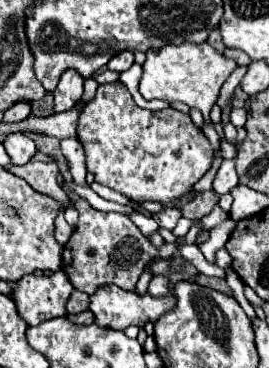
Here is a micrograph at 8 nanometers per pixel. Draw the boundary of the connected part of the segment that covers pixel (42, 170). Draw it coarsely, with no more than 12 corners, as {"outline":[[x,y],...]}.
{"outline":[[32,162],[18,172],[30,186],[58,202],[68,200],[58,184],[58,162]]}

